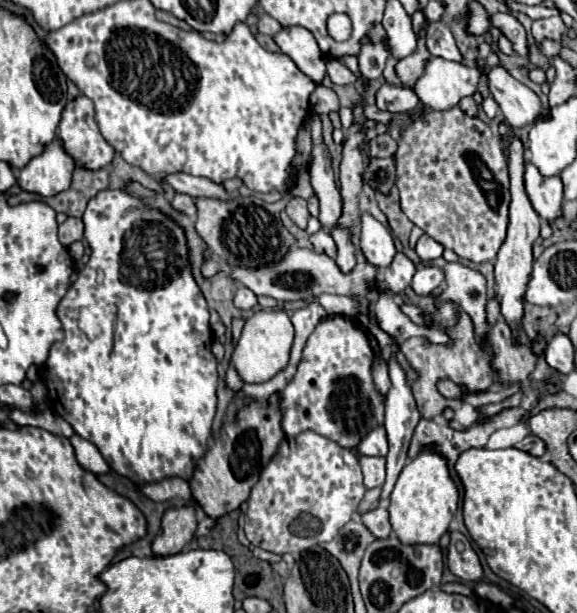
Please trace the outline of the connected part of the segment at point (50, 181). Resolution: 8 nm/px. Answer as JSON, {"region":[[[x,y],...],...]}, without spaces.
{"region":[[[55,139],[55,143],[51,143],[51,147],[43,151],[43,155],[31,159],[27,167],[17,171],[17,185],[23,191],[37,193],[41,197],[55,197],[57,193],[69,189],[73,169],[73,159]]]}

